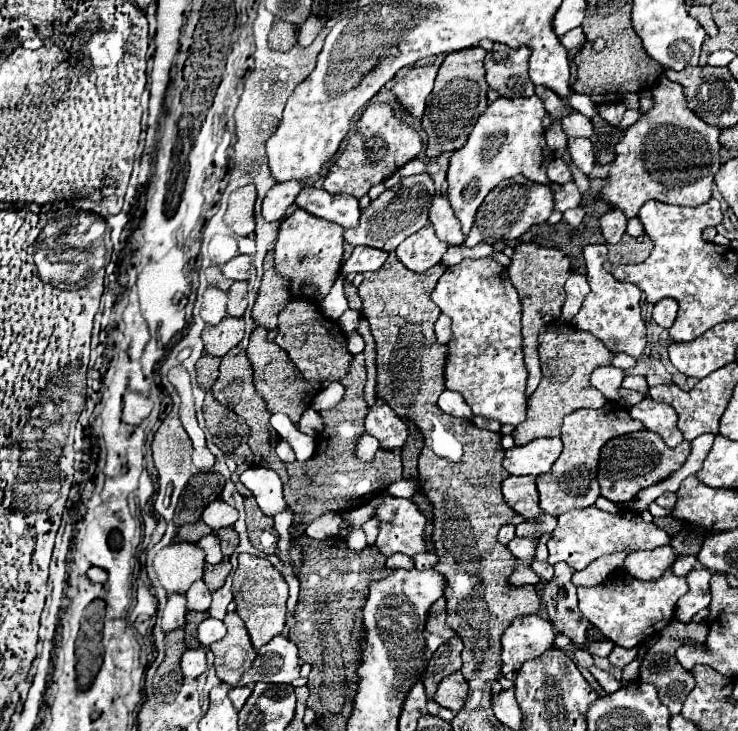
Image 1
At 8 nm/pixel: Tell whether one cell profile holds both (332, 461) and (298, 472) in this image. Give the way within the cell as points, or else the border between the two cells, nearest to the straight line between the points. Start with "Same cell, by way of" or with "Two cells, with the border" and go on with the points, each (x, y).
Same cell, by way of (315, 465)

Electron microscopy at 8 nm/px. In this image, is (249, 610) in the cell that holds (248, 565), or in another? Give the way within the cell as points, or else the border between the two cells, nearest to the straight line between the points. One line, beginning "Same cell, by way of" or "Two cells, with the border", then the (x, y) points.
Same cell, by way of (259, 587)

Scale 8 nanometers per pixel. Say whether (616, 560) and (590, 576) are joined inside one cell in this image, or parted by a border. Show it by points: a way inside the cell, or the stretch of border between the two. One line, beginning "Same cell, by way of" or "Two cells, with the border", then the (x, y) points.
Same cell, by way of (603, 567)

